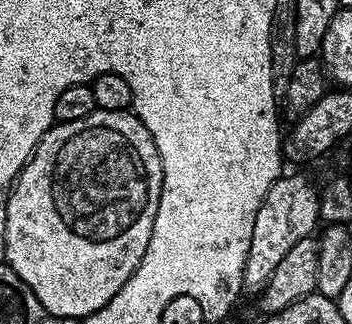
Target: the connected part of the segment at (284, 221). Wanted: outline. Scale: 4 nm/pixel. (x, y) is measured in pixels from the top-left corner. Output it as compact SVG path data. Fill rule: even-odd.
M295 174L292 178L281 176L269 188L261 208L257 212L257 220L253 224L253 240L249 244L249 256L245 260L243 269L243 285L248 291L262 291L267 285L269 276L273 276L273 268L281 264L282 258L302 238L312 237L315 225L320 225L319 192L316 183Z

